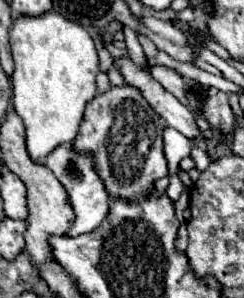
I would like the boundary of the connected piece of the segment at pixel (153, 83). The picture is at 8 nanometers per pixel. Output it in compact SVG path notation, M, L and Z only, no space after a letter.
M127 56L117 58L115 60L121 68L121 74L125 76L125 82L139 88L143 92L143 96L147 98L147 102L153 106L153 110L163 116L163 120L167 122L167 126L179 130L183 136L187 136L189 140L201 142L205 140L199 126L195 124L195 114L183 106L173 94L169 94L151 74L149 70L141 70L137 68Z

